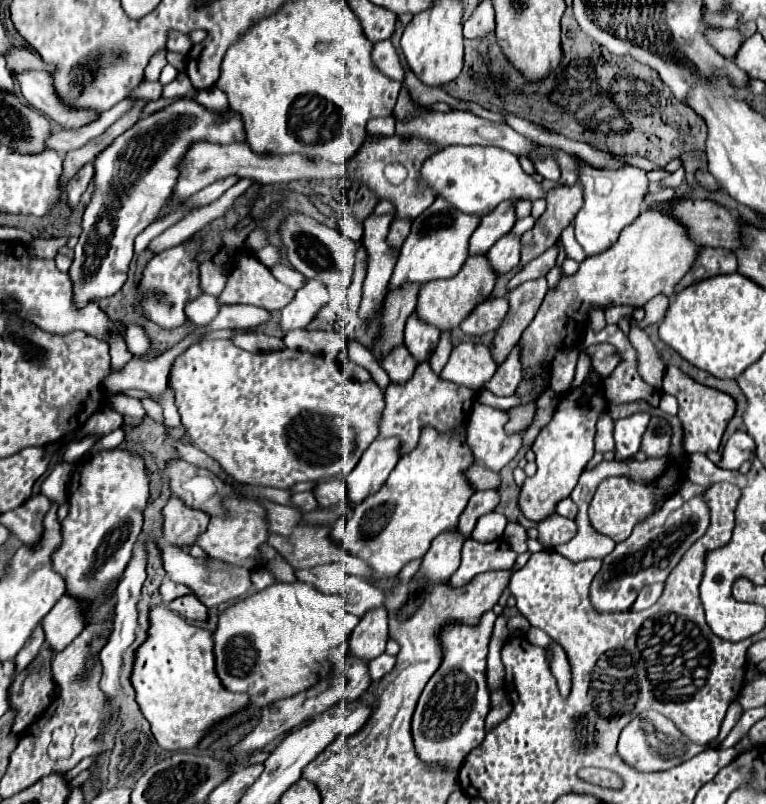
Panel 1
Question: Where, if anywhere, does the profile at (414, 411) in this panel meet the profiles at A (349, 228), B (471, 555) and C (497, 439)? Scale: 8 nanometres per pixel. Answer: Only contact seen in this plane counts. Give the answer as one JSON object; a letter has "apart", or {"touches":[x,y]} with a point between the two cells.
{"A":"apart","B":"apart","C":{"touches":[470,412]}}

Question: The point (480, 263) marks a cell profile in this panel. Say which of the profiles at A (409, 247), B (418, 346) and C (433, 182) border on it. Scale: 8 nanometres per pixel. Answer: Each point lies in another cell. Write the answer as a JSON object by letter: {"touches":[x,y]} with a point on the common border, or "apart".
{"A":{"touches":[446,278]},"B":{"touches":[426,324]},"C":"apart"}

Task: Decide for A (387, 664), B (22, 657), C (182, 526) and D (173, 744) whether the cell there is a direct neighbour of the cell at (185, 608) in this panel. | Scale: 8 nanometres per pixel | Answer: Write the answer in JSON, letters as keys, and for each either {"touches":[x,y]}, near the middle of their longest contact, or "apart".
{"A":"apart","B":"apart","C":"apart","D":{"touches":[179,614]}}

